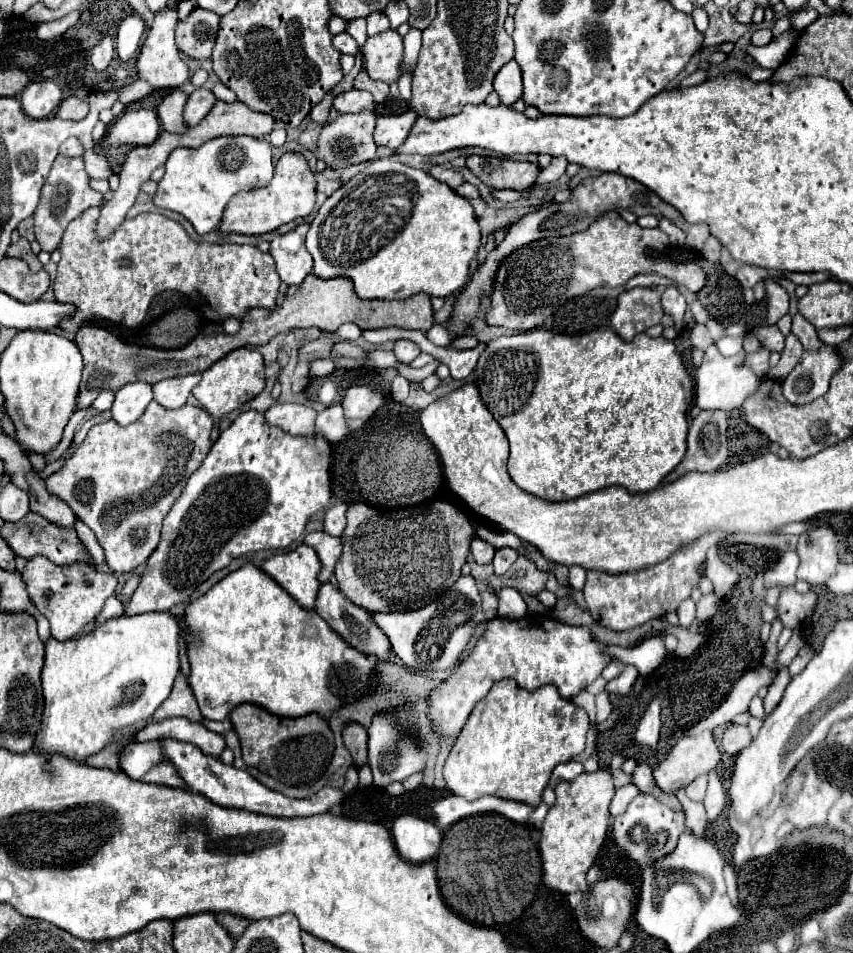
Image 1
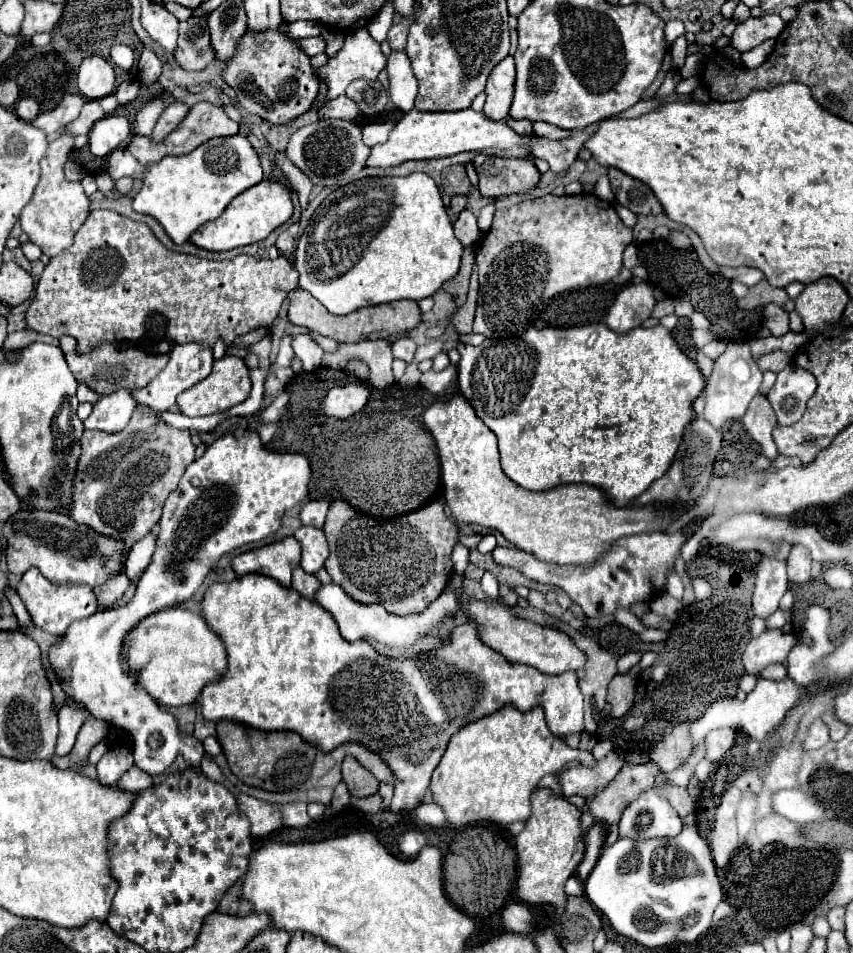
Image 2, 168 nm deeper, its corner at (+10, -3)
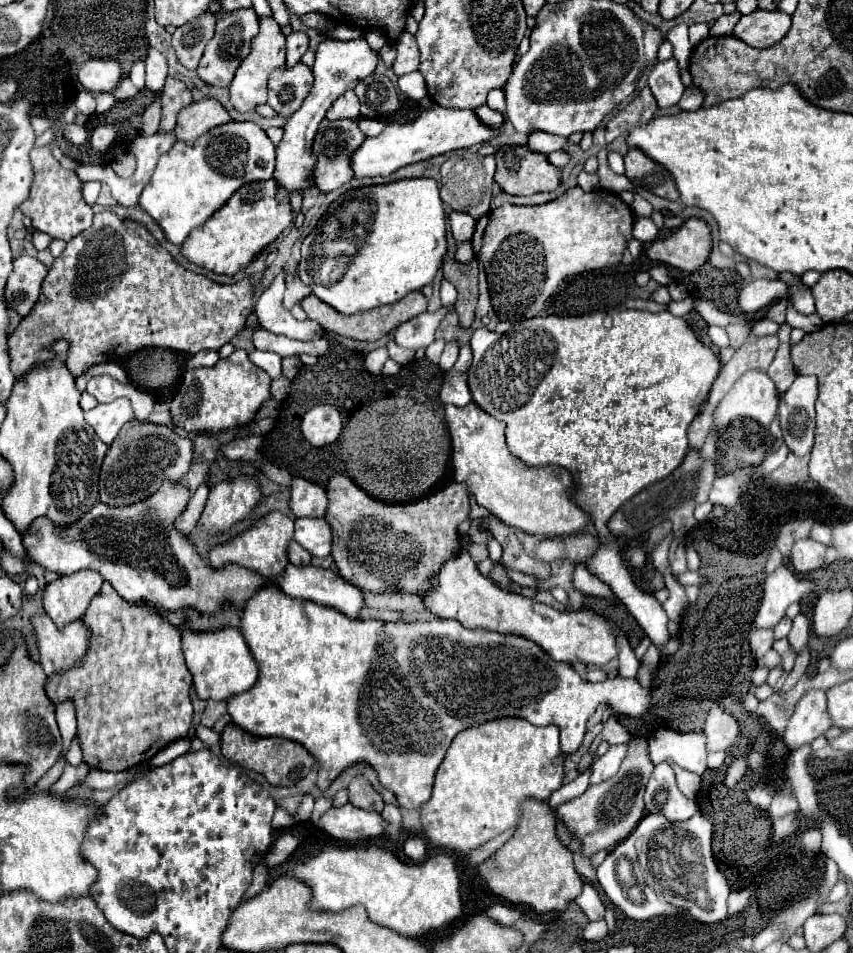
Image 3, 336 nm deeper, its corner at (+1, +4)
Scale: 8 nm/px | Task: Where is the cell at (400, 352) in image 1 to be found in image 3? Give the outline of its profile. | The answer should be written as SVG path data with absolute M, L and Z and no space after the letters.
M439 308L435 314L423 312L423 314L407 320L407 322L403 322L397 328L393 340L399 346L413 350L413 352L417 352L419 348L427 348L435 340L435 330L437 330L439 322L447 316L449 310L451 308Z

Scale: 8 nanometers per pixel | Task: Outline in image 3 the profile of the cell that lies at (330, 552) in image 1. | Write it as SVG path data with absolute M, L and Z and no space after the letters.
M297 518L295 542L299 542L311 556L327 558L331 554L333 532L325 518Z

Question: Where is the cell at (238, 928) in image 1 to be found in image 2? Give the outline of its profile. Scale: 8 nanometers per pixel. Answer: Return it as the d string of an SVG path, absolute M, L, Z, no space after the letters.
M236 883L224 895L224 899L218 905L218 911L228 913L228 915L240 915L240 917L244 917L244 915L248 915L252 911L252 905L248 905L246 901L240 901L240 883Z

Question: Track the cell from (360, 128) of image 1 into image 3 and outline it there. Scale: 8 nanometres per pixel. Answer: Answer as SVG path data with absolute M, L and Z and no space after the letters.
M325 118L319 124L319 130L313 140L313 156L317 160L315 162L315 180L317 180L317 188L321 192L331 192L353 178L351 156L365 140L367 140L367 136L361 132L357 120L353 120L353 118L345 118L345 120L327 120Z

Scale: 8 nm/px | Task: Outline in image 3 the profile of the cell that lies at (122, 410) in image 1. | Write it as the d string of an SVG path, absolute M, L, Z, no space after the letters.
M117 398L109 404L99 404L97 408L85 412L87 424L95 430L95 434L105 442L111 444L125 422L133 420L133 408L129 398Z

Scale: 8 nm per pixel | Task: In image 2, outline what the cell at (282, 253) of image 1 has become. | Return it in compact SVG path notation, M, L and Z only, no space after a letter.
M292 223L292 225L278 237L276 247L278 247L280 251L292 251L292 249L294 249L294 239L296 239L296 235L298 235L298 223Z

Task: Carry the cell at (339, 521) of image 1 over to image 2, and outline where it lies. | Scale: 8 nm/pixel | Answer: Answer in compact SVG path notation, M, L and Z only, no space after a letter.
M308 501L302 505L302 511L300 511L300 521L302 525L312 525L312 527L322 527L324 525L324 519L326 519L326 513L328 513L328 501Z

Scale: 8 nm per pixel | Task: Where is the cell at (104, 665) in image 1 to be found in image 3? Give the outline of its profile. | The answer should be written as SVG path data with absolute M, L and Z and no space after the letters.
M187 622L181 626L183 652L193 676L193 688L201 700L221 700L225 702L231 694L249 690L257 680L257 666L247 648L245 638L233 626L223 626L219 630L193 630Z

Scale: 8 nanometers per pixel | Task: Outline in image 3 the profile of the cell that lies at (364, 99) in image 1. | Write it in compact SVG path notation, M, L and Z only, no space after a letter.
M347 90L345 94L341 94L331 108L327 110L327 118L329 120L337 120L337 118L359 118L359 100L355 96L353 90Z

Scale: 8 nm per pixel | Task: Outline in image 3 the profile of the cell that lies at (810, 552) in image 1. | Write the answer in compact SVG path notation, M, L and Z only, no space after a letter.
M807 538L807 540L799 540L793 544L791 550L791 562L795 566L797 572L813 572L817 568L823 566L823 556L825 556L825 546Z

